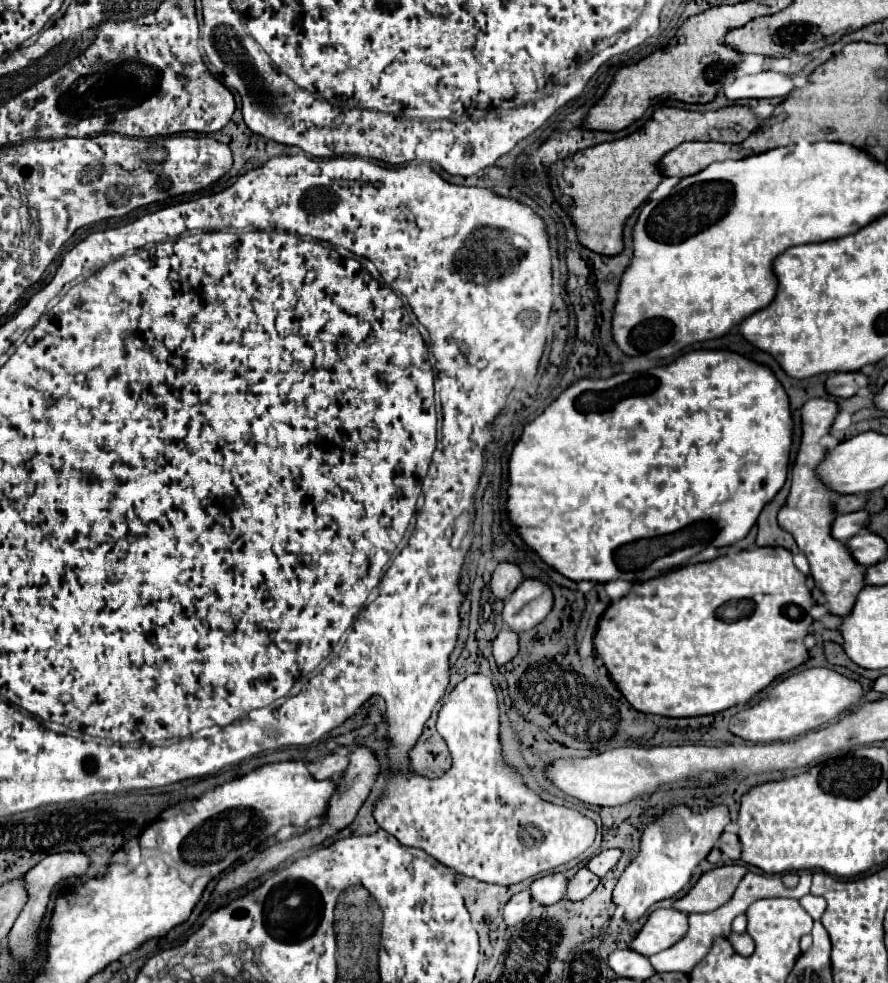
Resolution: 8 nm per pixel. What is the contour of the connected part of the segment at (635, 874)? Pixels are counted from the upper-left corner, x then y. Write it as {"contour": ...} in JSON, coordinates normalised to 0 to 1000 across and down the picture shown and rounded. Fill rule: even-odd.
{"contour":[[[759,819],[750,823],[739,835],[730,837],[721,851],[718,870],[703,884],[691,902],[691,919],[703,927],[703,933],[714,937],[723,933],[736,919],[757,914],[773,902],[782,882],[795,874],[820,837],[822,825],[818,819],[804,819],[788,827],[782,827],[770,819]],[[755,876],[761,876],[761,880],[755,880]]]}

